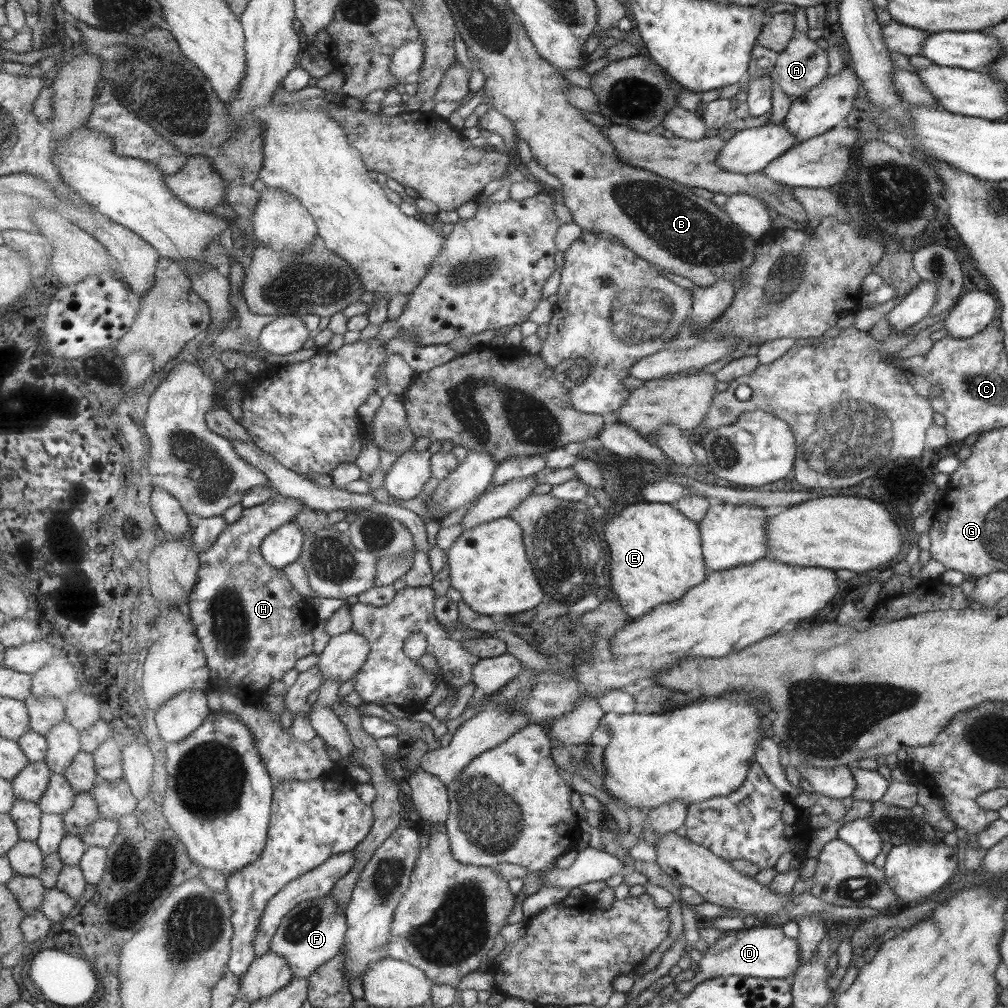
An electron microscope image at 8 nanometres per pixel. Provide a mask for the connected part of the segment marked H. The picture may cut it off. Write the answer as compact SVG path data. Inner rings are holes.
M274 493L268 501L244 508L241 518L228 525L213 546L201 555L200 579L188 598L187 608L195 632L204 644L213 682L224 688L223 691L237 692L237 696L241 696L248 705L259 704L261 698L268 694L267 687L271 682L283 680L283 676L295 668L297 660L313 654L315 650L313 630L317 624L313 624L313 620L318 620L315 610L305 602L305 596L295 590L283 569L275 568L265 560L260 548L273 531L293 523L302 506L300 500Z

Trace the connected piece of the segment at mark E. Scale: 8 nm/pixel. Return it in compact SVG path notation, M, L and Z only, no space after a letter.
M655 502L635 503L626 506L606 524L606 539L611 548L611 583L621 607L632 618L639 618L652 608L679 600L690 588L707 578L699 525L669 504Z

